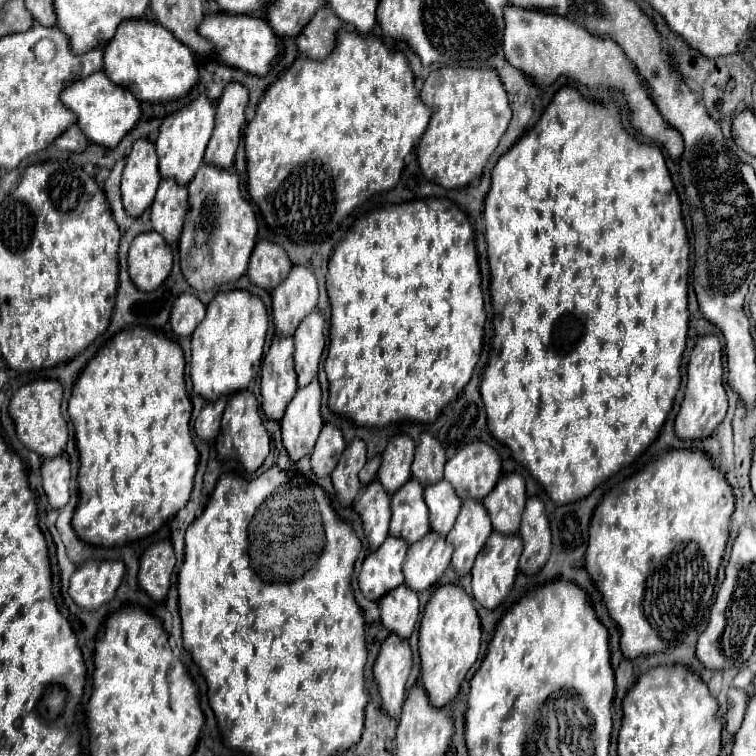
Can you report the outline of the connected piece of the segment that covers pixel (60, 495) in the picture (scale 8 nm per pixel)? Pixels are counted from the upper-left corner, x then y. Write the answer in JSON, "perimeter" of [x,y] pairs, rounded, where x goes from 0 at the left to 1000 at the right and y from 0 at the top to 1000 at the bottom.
{"perimeter":[[[87,601],[56,611],[56,646],[69,672],[82,672],[93,661],[93,611]]]}

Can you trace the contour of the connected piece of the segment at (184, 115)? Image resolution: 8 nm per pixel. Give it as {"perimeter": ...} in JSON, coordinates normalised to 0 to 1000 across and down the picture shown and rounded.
{"perimeter":[[[265,124],[249,140],[217,156],[209,185],[206,185],[206,201],[212,206],[214,235],[235,235],[235,241],[241,243],[249,243],[251,235],[257,235],[257,225],[262,225],[262,220],[267,217],[272,190],[283,172],[283,151],[286,151],[283,135],[275,132],[270,124]]]}

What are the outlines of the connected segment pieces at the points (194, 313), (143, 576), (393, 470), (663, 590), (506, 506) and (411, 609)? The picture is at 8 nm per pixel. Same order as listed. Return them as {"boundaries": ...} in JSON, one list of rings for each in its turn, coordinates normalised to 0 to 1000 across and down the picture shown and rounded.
{"boundaries":[[[[243,386],[233,394],[225,415],[225,431],[233,444],[251,444],[262,426],[267,426],[272,415],[272,405],[262,397],[262,392]]],[[[212,714],[201,720],[185,738],[183,770],[206,796],[214,796],[225,778],[225,762],[230,754],[233,738],[225,714]]],[[[537,574],[519,577],[505,601],[505,616],[500,622],[500,635],[521,653],[532,640],[542,635],[542,611],[548,606],[548,582]]],[[[881,595],[881,598],[870,601],[865,608],[861,608],[844,624],[820,638],[817,643],[812,643],[794,661],[794,667],[786,675],[783,690],[780,690],[780,712],[778,712],[778,728],[775,728],[775,754],[780,757],[783,767],[788,770],[791,780],[796,783],[796,791],[799,791],[799,799],[802,799],[807,815],[820,828],[823,865],[828,865],[831,870],[841,870],[847,865],[878,862],[884,854],[902,849],[918,831],[926,828],[931,807],[939,799],[944,772],[947,772],[950,749],[955,743],[958,725],[960,725],[960,717],[963,717],[963,709],[966,709],[966,693],[968,693],[971,669],[974,669],[971,653],[968,653],[968,646],[966,646],[960,630],[958,630],[958,624],[942,611],[942,606],[934,598],[926,598],[926,595]]],[[[664,627],[659,643],[638,661],[651,698],[664,706],[680,706],[688,696],[688,683],[696,667],[696,640],[690,627]]],[[[532,772],[516,780],[516,786],[511,786],[508,791],[503,791],[503,807],[508,828],[521,839],[532,839],[532,844],[540,844],[548,833],[556,810],[553,788],[548,780]]]]}

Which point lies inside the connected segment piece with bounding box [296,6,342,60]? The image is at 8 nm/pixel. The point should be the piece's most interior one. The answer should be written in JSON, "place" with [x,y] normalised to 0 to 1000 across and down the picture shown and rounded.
{"place":[418,52]}

